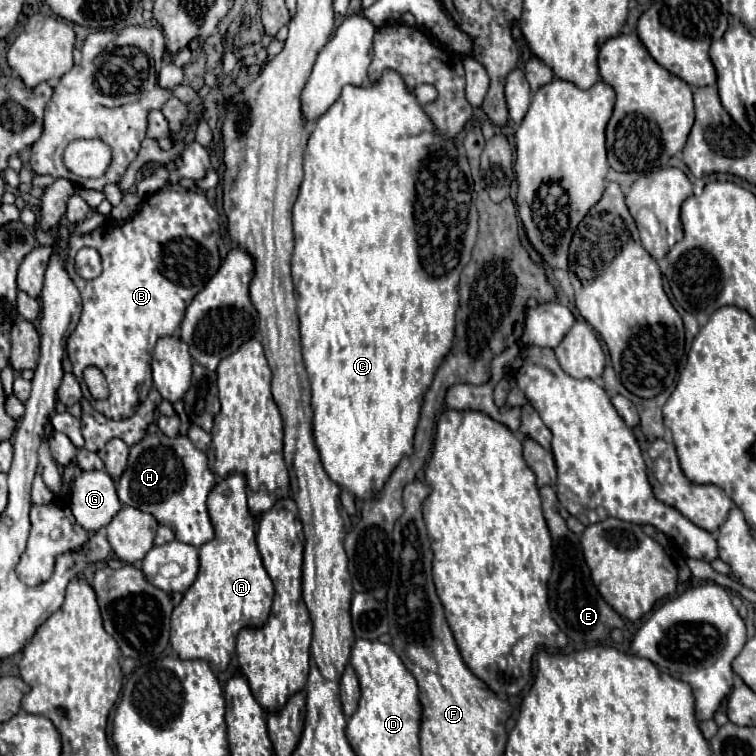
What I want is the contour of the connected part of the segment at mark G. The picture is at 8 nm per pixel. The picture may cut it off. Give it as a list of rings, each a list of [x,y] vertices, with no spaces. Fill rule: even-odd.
[[[83,471],[71,483],[71,511],[85,531],[99,531],[119,513],[115,483],[105,471]]]

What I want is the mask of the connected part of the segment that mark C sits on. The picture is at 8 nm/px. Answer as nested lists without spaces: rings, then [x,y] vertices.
[[[385,69],[383,75],[367,85],[355,87],[345,85],[341,97],[315,121],[309,143],[303,157],[305,177],[301,183],[301,191],[297,201],[293,203],[293,235],[295,249],[291,259],[293,283],[297,293],[297,315],[301,323],[301,345],[303,345],[303,361],[309,373],[311,383],[311,407],[313,407],[313,433],[315,443],[321,453],[323,467],[327,475],[341,487],[349,489],[359,499],[371,499],[375,491],[383,489],[383,483],[389,479],[391,471],[397,463],[413,453],[413,435],[419,421],[419,409],[423,403],[423,395],[431,385],[435,371],[451,349],[453,331],[455,331],[455,313],[459,305],[459,275],[463,267],[469,263],[471,249],[475,245],[477,229],[479,229],[479,213],[473,201],[473,179],[467,155],[457,145],[455,139],[443,137],[433,121],[423,111],[415,93],[405,85],[403,77]]]

